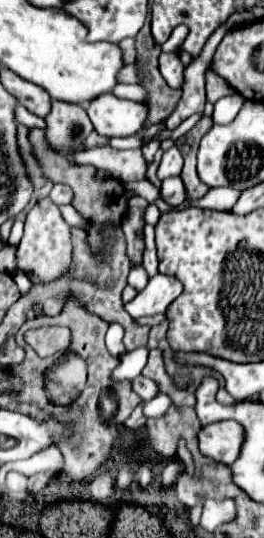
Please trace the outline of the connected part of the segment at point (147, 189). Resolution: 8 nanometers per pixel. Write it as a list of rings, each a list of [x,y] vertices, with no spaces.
[[[143,179],[143,181],[133,181],[133,183],[125,183],[125,187],[127,187],[129,191],[133,191],[133,193],[137,193],[139,197],[145,197],[149,205],[153,205],[153,203],[161,197],[161,191],[159,191],[151,181],[147,181],[147,179]]]

